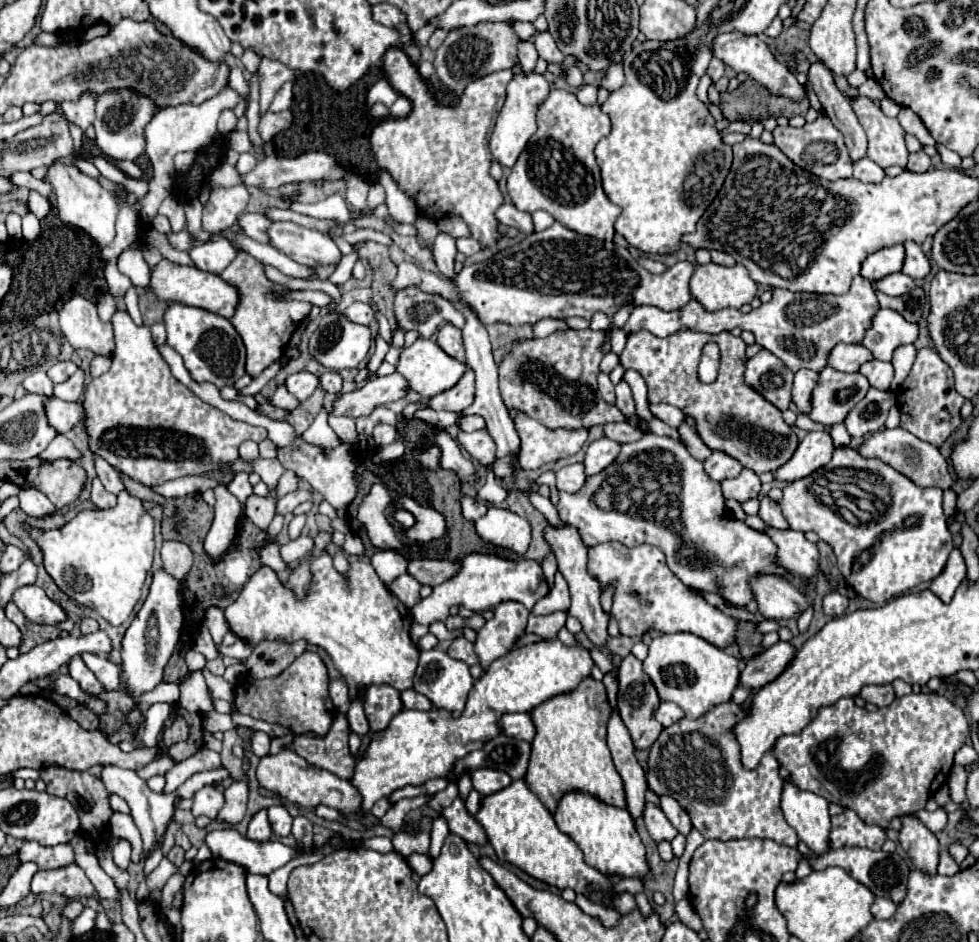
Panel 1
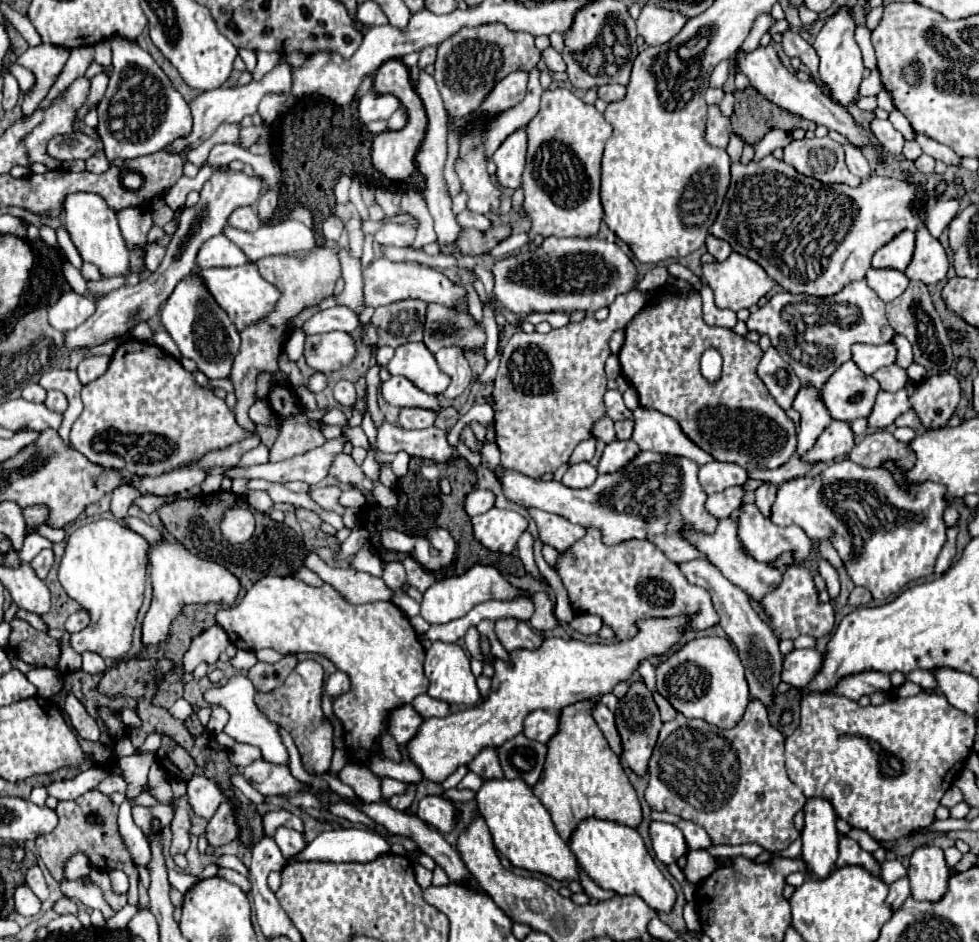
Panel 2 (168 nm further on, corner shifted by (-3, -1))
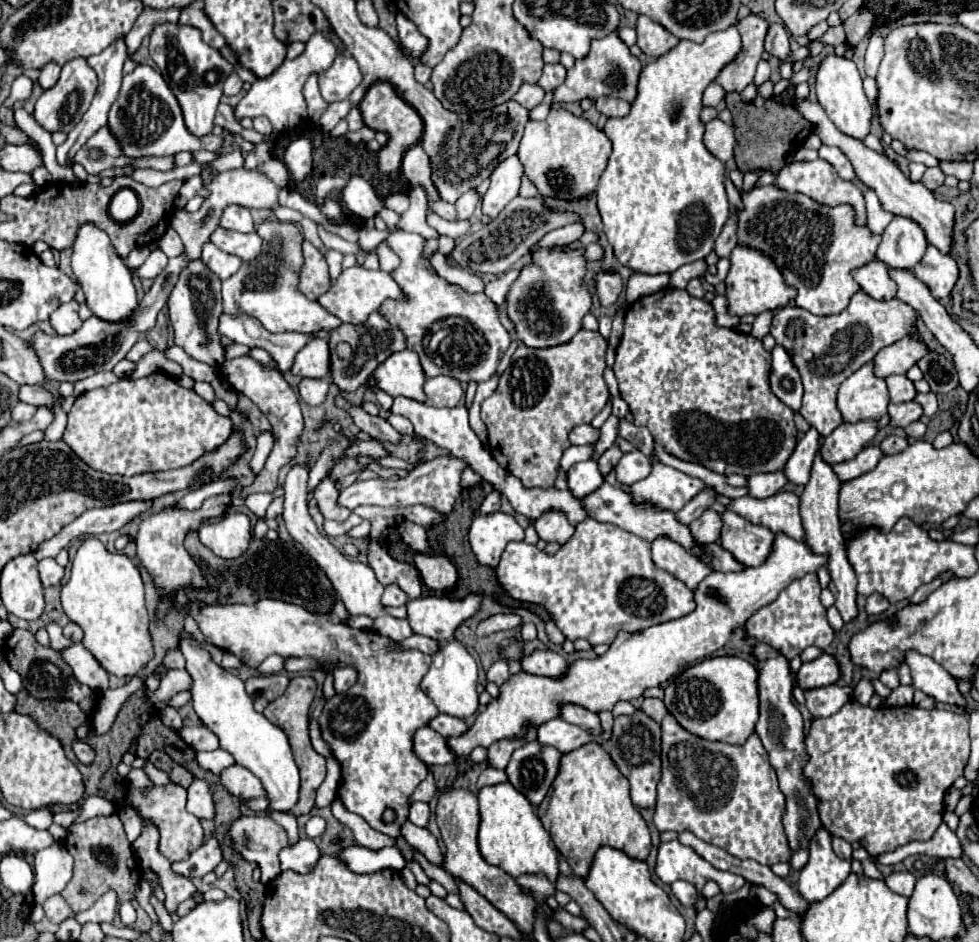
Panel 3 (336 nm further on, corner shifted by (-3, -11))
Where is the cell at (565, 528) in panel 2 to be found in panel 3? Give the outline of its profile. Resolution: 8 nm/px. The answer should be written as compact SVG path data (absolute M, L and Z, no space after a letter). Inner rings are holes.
M549 512L549 516L541 516L541 520L535 522L535 530L541 540L559 544L569 542L575 534L575 528L565 520L565 516L561 516L561 512Z

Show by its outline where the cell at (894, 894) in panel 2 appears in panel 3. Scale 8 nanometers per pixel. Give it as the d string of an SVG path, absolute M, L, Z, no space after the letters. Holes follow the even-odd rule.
M893 872L891 876L885 878L885 884L895 892L901 894L905 898L909 898L913 894L913 886L915 886L915 876L911 872Z

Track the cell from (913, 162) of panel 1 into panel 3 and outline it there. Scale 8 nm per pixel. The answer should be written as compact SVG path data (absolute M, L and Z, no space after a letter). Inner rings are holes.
M927 168L921 178L921 184L927 186L929 190L935 190L943 184L943 180L945 180L945 174L941 172L941 168Z

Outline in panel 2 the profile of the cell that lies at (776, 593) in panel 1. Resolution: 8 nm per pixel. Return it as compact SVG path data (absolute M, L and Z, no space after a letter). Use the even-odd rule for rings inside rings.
M725 518L717 524L717 530L713 534L705 534L705 532L699 532L699 530L693 530L689 528L687 524L683 524L681 528L681 534L685 540L691 542L691 546L695 546L699 552L703 552L707 556L707 560L717 566L721 570L721 574L731 580L735 586L739 586L741 590L745 590L753 600L761 600L767 592L775 590L779 584L781 584L781 570L775 570L763 562L757 562L755 558L751 558L741 542L737 540L737 520L733 518Z

